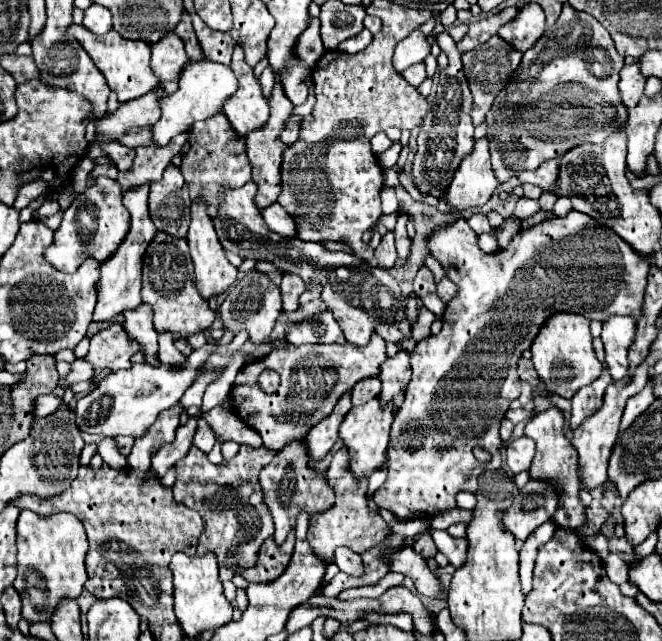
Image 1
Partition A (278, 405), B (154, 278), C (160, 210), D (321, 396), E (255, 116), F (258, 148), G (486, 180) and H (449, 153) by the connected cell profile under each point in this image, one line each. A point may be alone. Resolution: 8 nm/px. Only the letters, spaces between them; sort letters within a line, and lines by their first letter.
A D
B
C
E
F
G
H

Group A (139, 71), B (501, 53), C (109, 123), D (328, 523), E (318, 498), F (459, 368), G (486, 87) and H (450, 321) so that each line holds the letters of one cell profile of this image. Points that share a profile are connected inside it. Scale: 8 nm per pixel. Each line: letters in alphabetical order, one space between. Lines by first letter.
A
B G
C
D
E
F H

